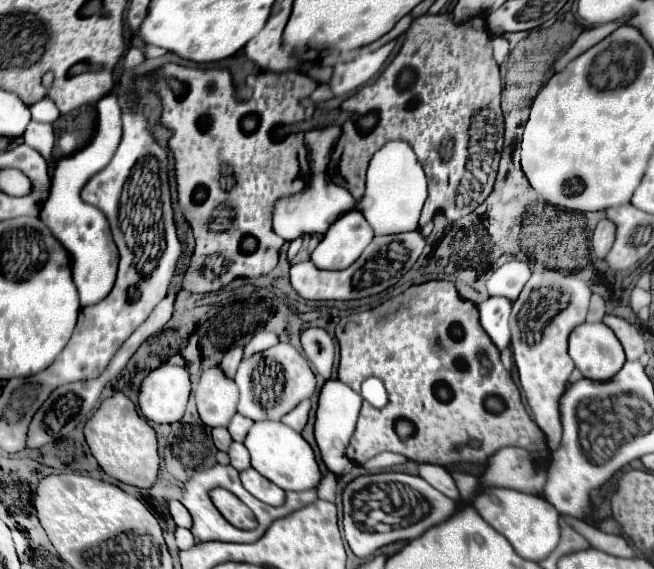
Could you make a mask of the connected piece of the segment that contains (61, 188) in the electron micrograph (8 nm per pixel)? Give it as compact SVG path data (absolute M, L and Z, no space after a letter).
M107 95L97 103L97 131L93 141L85 149L73 155L67 155L57 163L53 171L53 185L51 185L49 199L43 203L43 209L41 209L41 221L49 225L53 237L57 237L73 257L71 259L73 281L81 297L81 307L97 305L99 301L103 301L113 289L115 277L117 277L119 251L113 241L109 221L101 209L85 203L79 197L79 191L95 173L99 173L111 161L119 141L121 141L121 109L119 109L117 97Z

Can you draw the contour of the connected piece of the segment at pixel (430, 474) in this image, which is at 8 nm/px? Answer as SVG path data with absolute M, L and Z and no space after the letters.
M423 463L423 465L419 465L419 475L421 475L425 481L429 481L437 491L441 491L443 495L459 501L459 489L457 489L453 477L447 473L445 467Z

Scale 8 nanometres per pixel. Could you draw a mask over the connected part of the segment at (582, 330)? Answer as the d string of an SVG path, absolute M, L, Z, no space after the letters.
M581 323L569 335L569 355L583 377L611 379L625 363L621 343L605 323Z

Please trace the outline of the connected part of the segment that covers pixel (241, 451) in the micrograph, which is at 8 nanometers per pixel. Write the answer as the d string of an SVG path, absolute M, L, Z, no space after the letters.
M231 443L229 457L231 457L231 465L233 465L237 471L245 471L245 469L251 467L251 463L249 463L249 453L247 453L247 447L245 447L243 443Z

